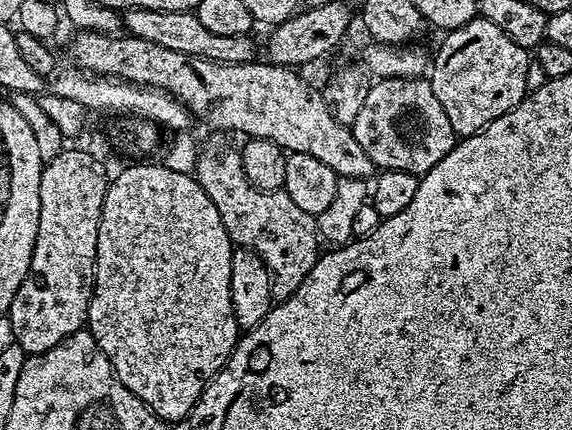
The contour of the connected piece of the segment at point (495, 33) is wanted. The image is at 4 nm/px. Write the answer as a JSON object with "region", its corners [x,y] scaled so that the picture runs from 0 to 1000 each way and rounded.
{"region":[[[837,37],[802,67],[785,70],[774,86],[780,88],[766,126],[760,133],[757,126],[748,160],[755,221],[776,249],[776,267],[783,267],[795,314],[823,319],[916,233],[918,184],[930,133],[916,109],[902,109],[874,63]]]}

